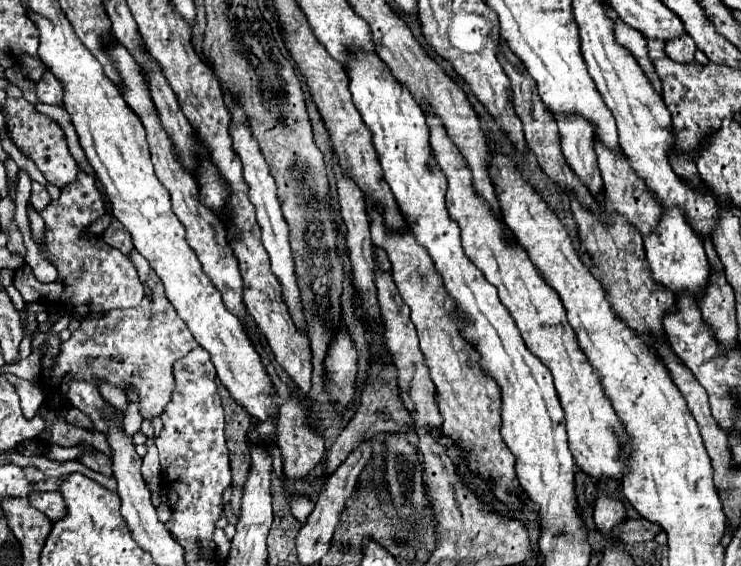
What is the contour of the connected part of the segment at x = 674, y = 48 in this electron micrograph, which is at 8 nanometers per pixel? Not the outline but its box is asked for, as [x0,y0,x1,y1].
[665,35,697,63]

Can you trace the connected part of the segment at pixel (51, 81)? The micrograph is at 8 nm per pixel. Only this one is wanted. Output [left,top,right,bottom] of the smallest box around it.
[37,69,63,107]

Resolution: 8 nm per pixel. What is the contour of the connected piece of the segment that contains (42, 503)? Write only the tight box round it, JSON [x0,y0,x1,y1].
[27,491,65,521]

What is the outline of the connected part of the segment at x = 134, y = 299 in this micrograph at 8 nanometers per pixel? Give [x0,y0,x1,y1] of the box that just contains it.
[13,169,143,313]

